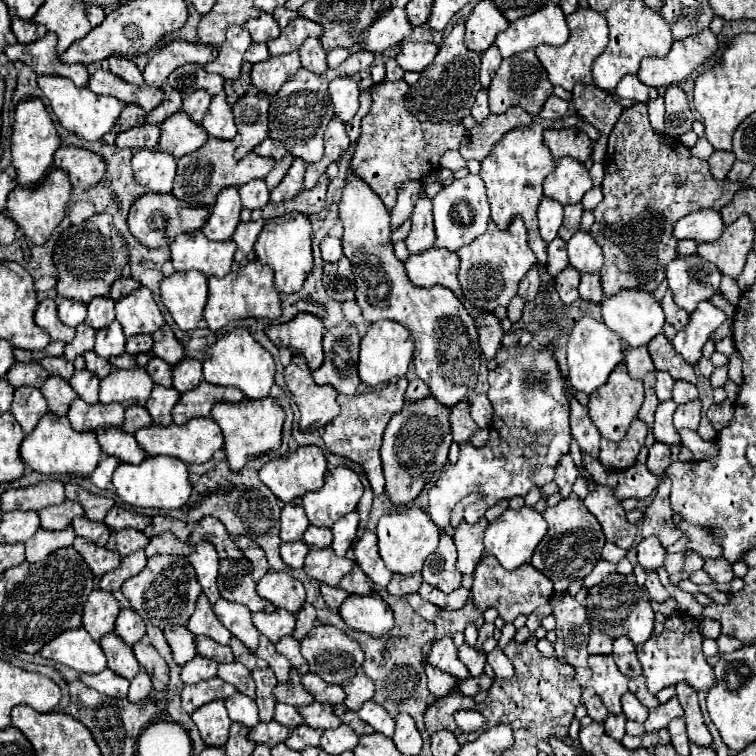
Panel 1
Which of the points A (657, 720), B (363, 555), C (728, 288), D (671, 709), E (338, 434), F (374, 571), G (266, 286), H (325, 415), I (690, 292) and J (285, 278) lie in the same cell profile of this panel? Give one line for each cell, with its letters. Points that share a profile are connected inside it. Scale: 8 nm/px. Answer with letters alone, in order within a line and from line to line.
A D
B F
C
E
G
H
I
J

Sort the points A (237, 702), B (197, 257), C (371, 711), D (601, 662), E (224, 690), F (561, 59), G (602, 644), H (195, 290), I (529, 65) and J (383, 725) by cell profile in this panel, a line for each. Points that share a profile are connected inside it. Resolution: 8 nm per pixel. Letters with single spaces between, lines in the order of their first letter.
A
B
C J
D
E
F
G
H
I

